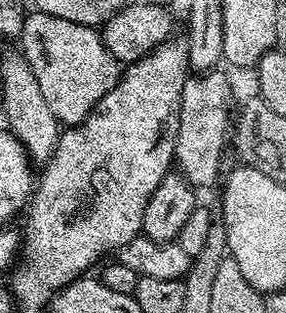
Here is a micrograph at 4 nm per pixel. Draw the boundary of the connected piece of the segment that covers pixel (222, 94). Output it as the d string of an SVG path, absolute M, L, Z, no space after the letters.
M221 70L190 75L183 86L173 159L180 175L195 190L211 187L221 170L221 155L225 152L225 144L227 148L227 137L231 132L229 99L232 96L229 80Z

